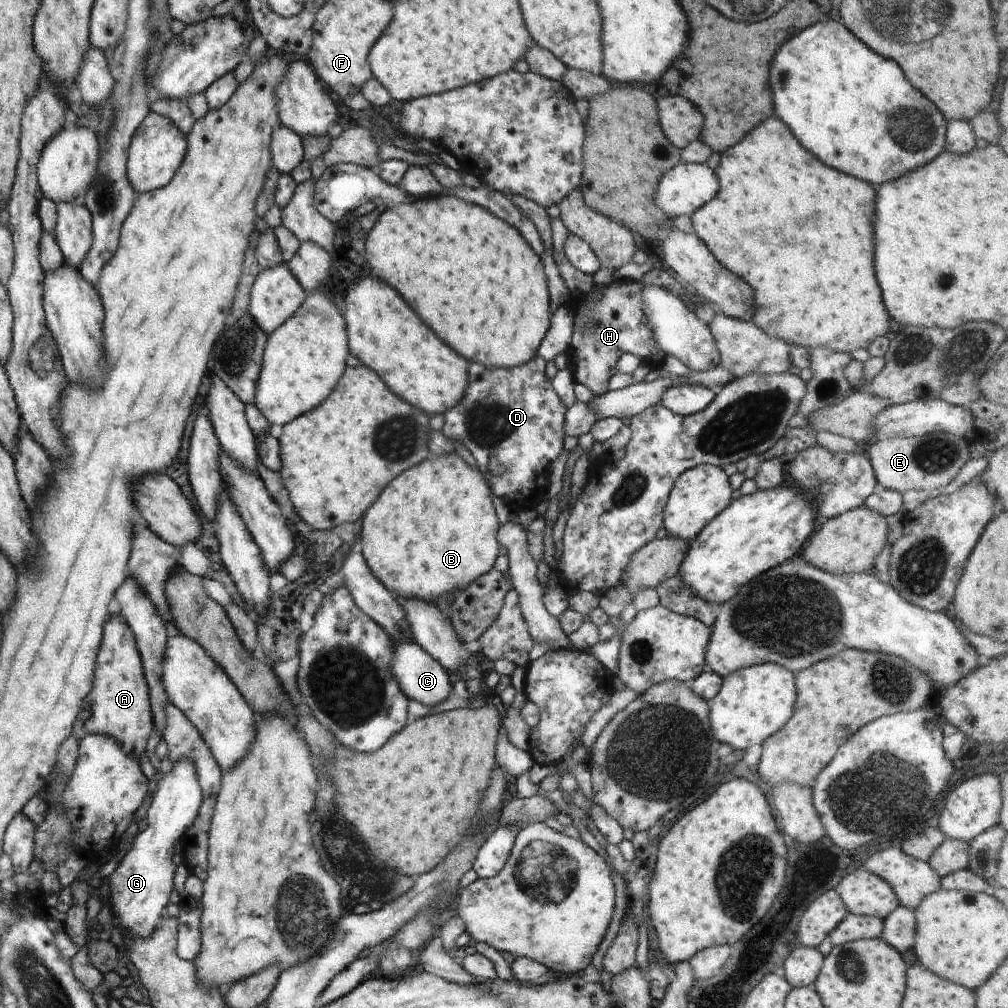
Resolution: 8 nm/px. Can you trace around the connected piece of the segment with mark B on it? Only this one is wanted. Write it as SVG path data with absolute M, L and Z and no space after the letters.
M456 452L448 454L448 456L434 457L434 460L424 460L418 466L412 466L408 470L404 470L404 474L396 476L382 492L380 498L376 498L376 502L366 510L362 518L363 526L360 534L361 540L358 548L363 553L364 560L372 574L392 593L400 599L407 600L424 600L424 602L436 602L442 594L450 594L451 592L459 593L466 590L471 582L476 582L476 578L480 578L483 574L493 569L494 561L500 555L500 544L498 544L498 517L492 506L492 489L489 483L484 480L484 476L476 468L472 468L467 464Z

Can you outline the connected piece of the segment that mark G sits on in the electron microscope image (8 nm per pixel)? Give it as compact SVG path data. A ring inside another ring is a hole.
M182 758L180 762L173 764L173 768L168 774L163 773L157 776L158 790L153 794L154 798L148 808L148 816L146 816L148 828L137 834L137 838L132 842L132 848L124 855L118 867L108 878L109 900L113 914L126 931L138 938L148 938L156 930L161 921L162 910L165 910L164 908L174 891L174 874L177 867L172 862L172 857L178 851L175 842L194 824L202 802L202 791L198 780L196 780L195 770L194 764L188 758Z

